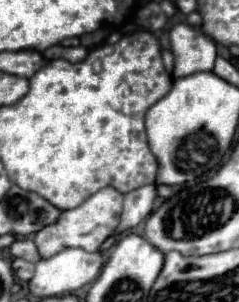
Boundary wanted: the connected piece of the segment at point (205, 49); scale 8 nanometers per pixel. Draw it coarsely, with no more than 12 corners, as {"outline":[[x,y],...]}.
{"outline":[[200,28],[170,30],[174,78],[214,68],[216,44]]}

